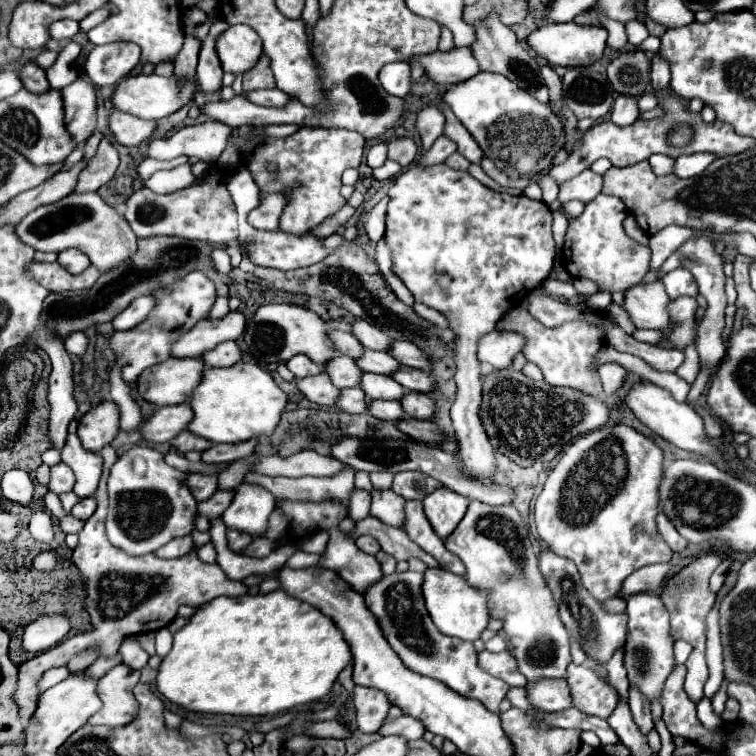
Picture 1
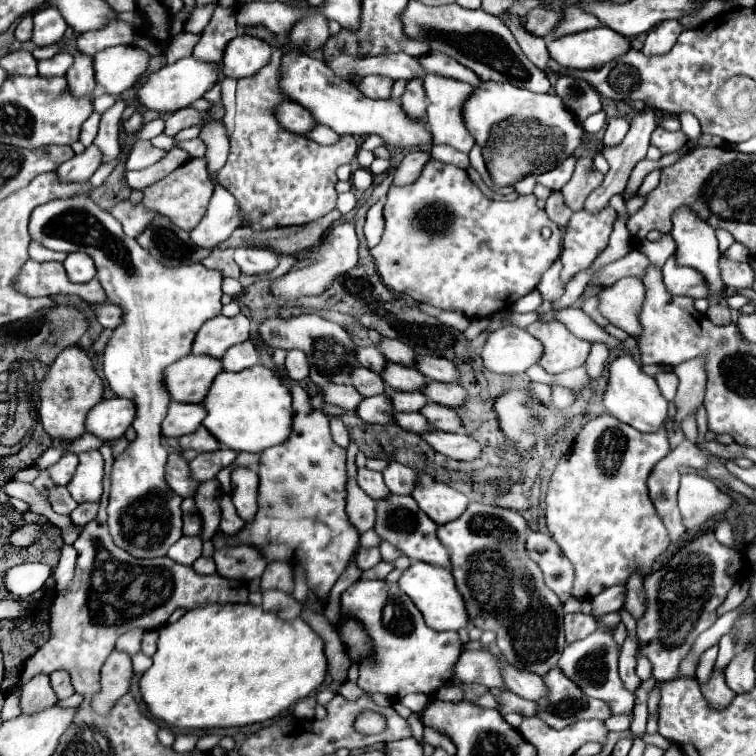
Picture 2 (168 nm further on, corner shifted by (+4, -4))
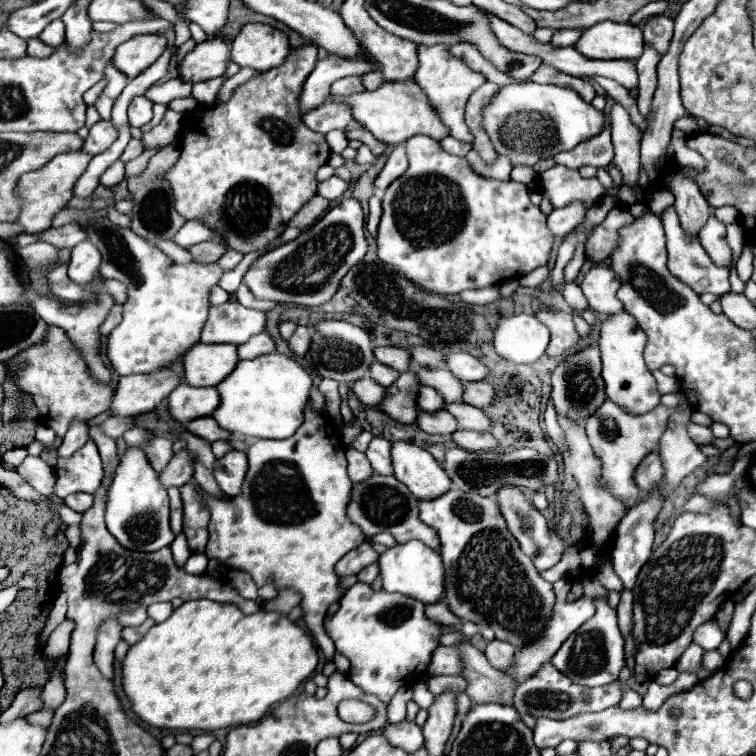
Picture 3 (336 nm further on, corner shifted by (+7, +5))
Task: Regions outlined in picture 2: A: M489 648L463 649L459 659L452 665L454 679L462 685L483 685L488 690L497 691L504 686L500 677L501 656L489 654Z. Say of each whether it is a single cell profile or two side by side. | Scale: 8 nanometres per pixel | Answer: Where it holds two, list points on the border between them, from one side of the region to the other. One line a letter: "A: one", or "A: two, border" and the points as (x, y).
A: one

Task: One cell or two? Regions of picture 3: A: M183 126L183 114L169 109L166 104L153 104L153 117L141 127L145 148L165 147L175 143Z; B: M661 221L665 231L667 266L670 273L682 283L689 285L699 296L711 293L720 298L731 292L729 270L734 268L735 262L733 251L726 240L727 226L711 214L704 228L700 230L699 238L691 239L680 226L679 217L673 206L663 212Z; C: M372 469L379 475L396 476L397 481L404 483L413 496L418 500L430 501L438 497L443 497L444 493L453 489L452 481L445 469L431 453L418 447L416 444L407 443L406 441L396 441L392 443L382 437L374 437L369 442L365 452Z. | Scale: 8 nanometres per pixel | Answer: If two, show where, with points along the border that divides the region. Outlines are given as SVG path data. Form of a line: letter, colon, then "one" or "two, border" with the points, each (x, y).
A: two, border (168, 108), (159, 121), (143, 133)
B: two, border (698, 239), (714, 263), (729, 269)
C: two, border (392, 443), (390, 455), (393, 474)

